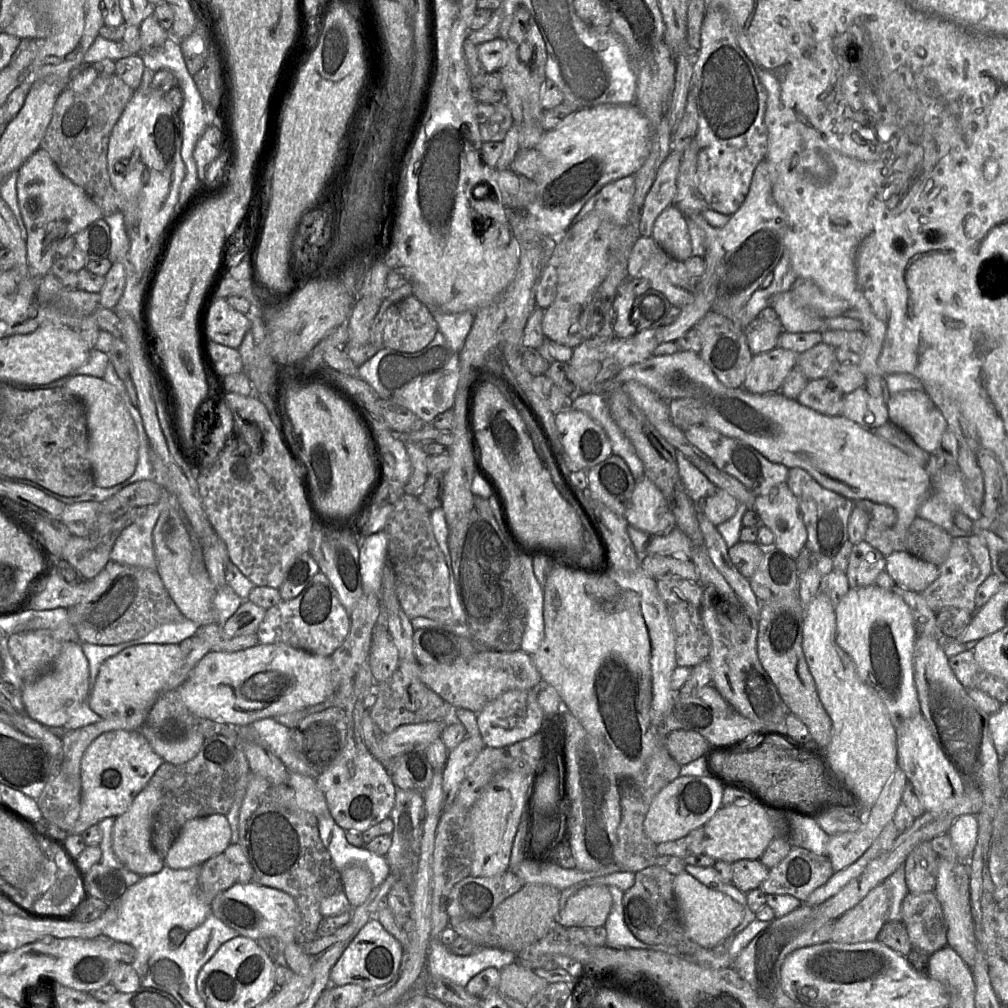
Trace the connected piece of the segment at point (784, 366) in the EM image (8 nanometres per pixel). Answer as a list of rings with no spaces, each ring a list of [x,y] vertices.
[[[779,346],[753,355],[742,387],[755,394],[780,391],[782,383],[796,366],[798,354]]]

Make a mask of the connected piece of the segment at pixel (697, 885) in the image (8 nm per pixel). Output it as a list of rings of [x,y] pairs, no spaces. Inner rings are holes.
[[[685,870],[675,876],[674,898],[678,920],[688,939],[705,949],[713,949],[728,938],[742,918],[742,907],[729,896],[713,891]]]

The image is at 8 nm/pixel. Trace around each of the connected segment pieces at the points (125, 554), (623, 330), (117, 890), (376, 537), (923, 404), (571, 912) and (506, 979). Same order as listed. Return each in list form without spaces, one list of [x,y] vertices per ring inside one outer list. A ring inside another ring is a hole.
[[[161,503],[147,506],[145,514],[119,534],[110,552],[110,559],[121,564],[154,568],[153,529],[160,514]]]
[[[628,278],[619,286],[613,301],[612,327],[618,338],[629,338],[638,331],[632,321],[632,310],[636,298]]]
[[[101,862],[94,864],[85,878],[90,896],[107,903],[116,901],[127,888],[121,873]]]
[[[384,531],[372,533],[361,540],[359,565],[364,593],[380,598],[382,571],[386,561],[388,535]]]
[[[905,390],[890,394],[889,422],[904,430],[924,451],[932,453],[942,447],[942,436],[948,429],[946,419],[924,390]]]
[[[586,886],[566,901],[555,922],[567,927],[604,927],[611,908],[612,896],[607,886]]]
[[[518,962],[500,969],[499,992],[524,1005],[546,983],[547,981],[538,977],[533,970]]]

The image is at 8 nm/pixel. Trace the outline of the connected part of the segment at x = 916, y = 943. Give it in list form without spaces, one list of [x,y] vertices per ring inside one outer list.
[[[933,891],[908,892],[902,902],[901,921],[913,949],[932,954],[947,945],[946,920]]]

